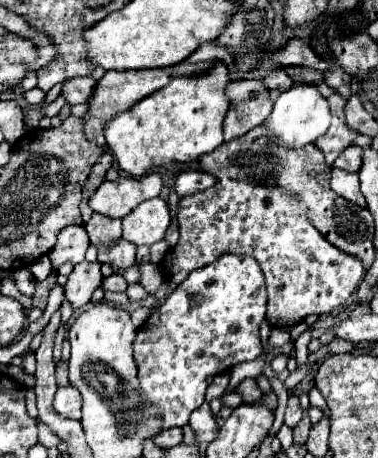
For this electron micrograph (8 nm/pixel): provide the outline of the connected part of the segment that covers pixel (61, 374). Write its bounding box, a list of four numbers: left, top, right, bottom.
[56,341,70,385]

